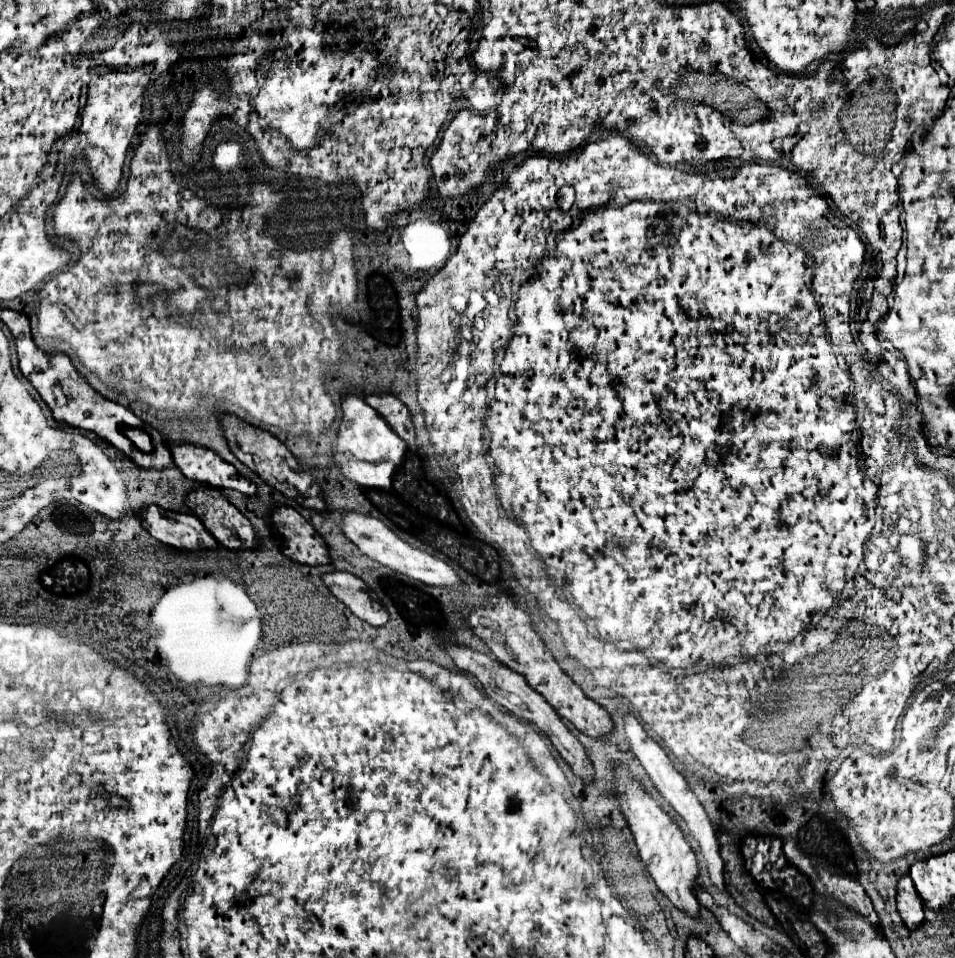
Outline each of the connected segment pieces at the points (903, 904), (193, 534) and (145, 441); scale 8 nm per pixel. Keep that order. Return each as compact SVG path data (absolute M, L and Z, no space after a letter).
M908 875L898 881L898 913L906 927L914 929L924 921L924 903L916 893L916 887Z
M150 505L144 511L144 527L160 543L184 549L184 551L212 551L218 549L214 537L204 529L204 525L194 515L174 513Z
M132 429L132 431L128 431L128 439L130 439L140 451L150 451L150 449L152 449L152 443L150 443L148 433L142 431L142 429Z

